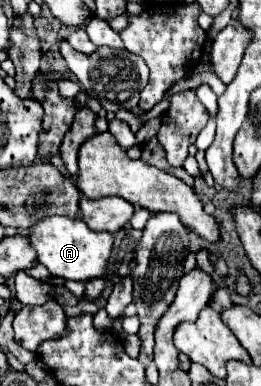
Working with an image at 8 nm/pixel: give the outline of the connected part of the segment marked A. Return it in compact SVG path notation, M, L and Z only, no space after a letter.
M47 216L31 228L29 232L31 246L37 252L39 262L57 278L87 282L95 278L103 278L107 270L107 262L111 258L111 250L115 244L115 234L111 232L93 232L83 220L67 218L67 216Z

